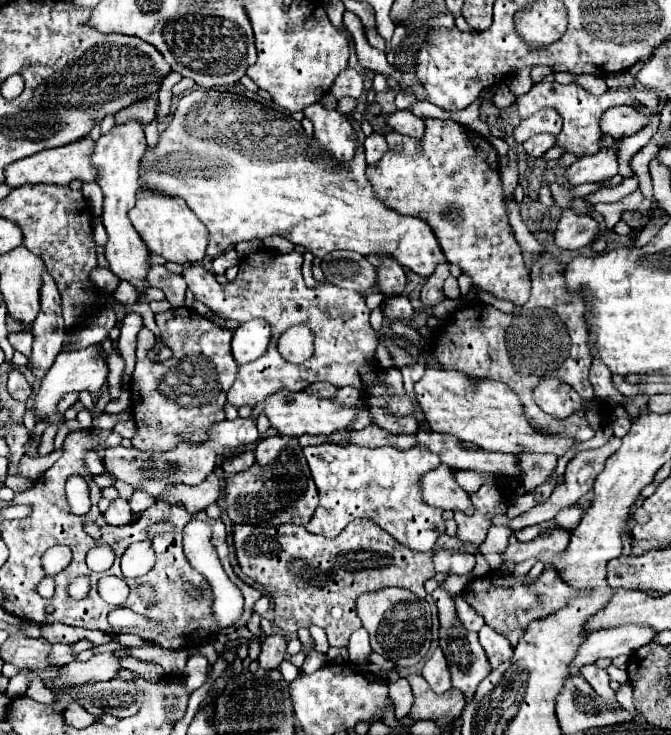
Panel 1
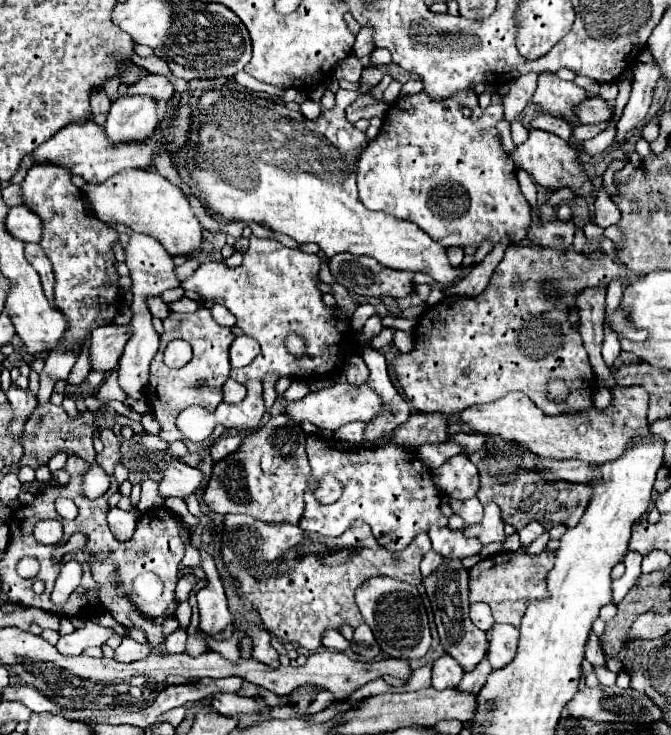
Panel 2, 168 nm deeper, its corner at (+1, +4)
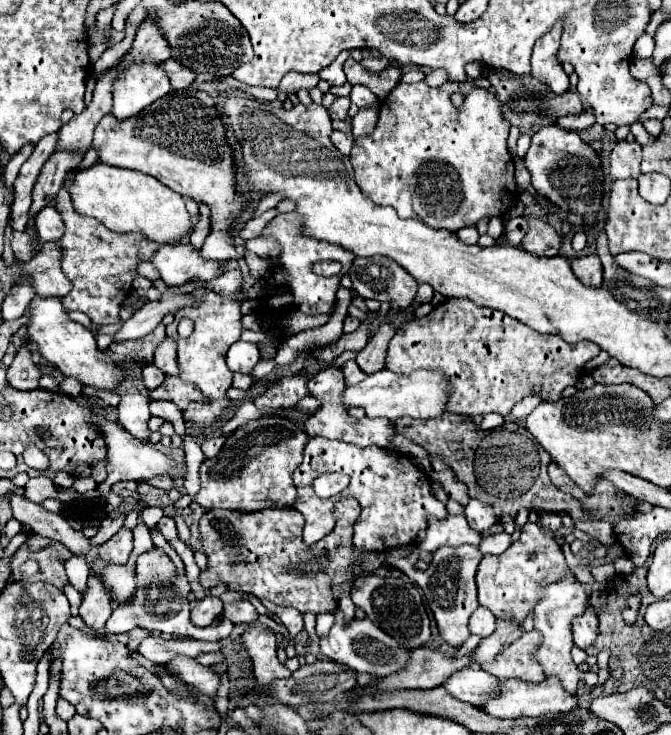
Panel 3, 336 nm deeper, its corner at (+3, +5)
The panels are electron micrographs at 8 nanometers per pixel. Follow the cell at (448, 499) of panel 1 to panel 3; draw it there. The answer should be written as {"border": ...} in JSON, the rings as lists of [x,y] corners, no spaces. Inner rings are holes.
{"border":[[[477,499],[469,501],[469,505],[465,507],[465,517],[477,533],[483,533],[483,531],[487,531],[489,527],[493,527],[497,523],[497,515],[491,509],[491,505],[485,505]]]}

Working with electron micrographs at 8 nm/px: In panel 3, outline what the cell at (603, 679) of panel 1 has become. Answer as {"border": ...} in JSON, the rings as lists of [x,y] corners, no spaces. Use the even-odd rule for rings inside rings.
{"border":[[[587,603],[587,609],[583,615],[579,615],[579,617],[575,617],[575,621],[571,621],[571,631],[573,631],[573,641],[577,647],[585,649],[585,647],[595,643],[595,639],[597,639],[597,615],[595,615],[591,603]]]}

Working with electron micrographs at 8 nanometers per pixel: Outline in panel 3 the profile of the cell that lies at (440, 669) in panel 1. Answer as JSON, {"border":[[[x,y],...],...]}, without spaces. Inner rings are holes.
{"border":[[[479,667],[461,669],[459,673],[455,673],[455,677],[449,677],[443,687],[459,701],[471,703],[475,707],[483,707],[489,697],[497,697],[503,691],[501,681]]]}

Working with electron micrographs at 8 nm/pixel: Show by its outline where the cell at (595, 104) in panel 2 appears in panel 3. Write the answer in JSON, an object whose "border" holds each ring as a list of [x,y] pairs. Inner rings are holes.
{"border":[[[491,69],[487,77],[495,89],[497,101],[503,105],[501,107],[503,119],[507,119],[511,125],[517,125],[523,131],[531,129],[531,127],[555,125],[559,117],[575,115],[575,113],[583,111],[583,103],[581,103],[579,93],[575,89],[569,89],[563,95],[555,95],[545,83],[535,79],[531,73],[529,75],[515,75],[505,69]]]}

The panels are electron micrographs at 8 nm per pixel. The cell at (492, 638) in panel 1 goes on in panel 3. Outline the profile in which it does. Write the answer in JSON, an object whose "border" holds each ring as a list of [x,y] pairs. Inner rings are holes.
{"border":[[[531,631],[513,641],[505,651],[501,651],[495,661],[487,663],[483,669],[499,679],[519,679],[525,683],[541,683],[547,679],[543,667],[535,659],[535,649],[541,643],[541,633]]]}

